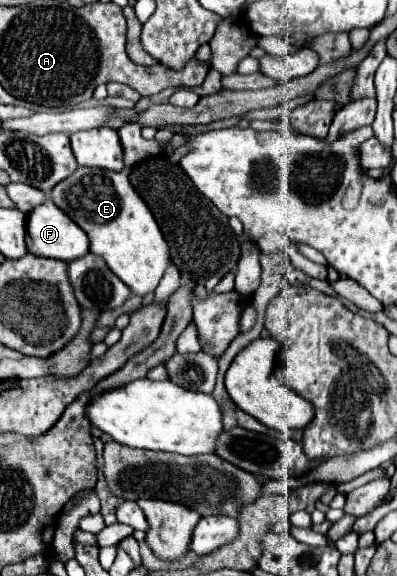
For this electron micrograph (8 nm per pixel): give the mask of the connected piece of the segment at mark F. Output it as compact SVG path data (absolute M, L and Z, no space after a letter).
M47 199L27 215L27 249L37 257L51 257L69 263L75 257L89 253L89 239L79 225L75 225L51 199Z

